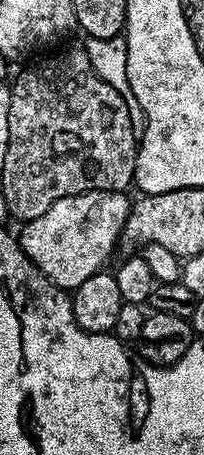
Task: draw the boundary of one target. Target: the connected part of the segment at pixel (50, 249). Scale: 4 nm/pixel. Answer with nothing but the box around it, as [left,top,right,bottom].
[18,190,131,292]

